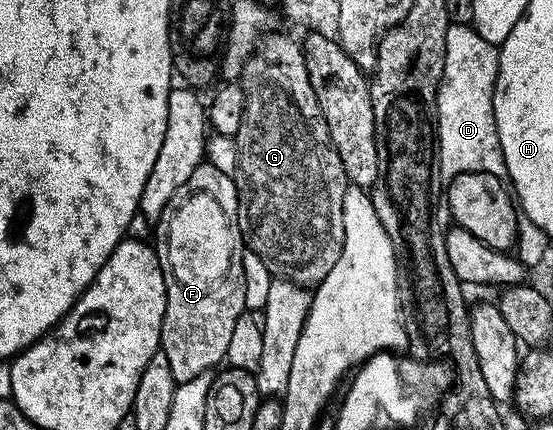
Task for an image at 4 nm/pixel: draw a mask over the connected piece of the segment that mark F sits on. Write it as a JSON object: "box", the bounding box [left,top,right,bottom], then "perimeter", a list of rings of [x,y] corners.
{"box":[152,161,247,384],"perimeter":[[[204,161],[192,173],[192,177],[188,177],[188,181],[184,181],[184,185],[180,185],[180,189],[176,189],[176,193],[172,193],[168,205],[164,205],[164,213],[160,213],[160,217],[153,224],[154,239],[152,238],[152,246],[155,253],[158,254],[158,260],[164,273],[164,285],[166,286],[166,308],[164,309],[164,321],[162,322],[162,342],[160,349],[164,353],[164,357],[168,357],[168,365],[172,365],[172,377],[175,384],[188,382],[205,371],[214,371],[219,366],[217,363],[221,364],[225,360],[236,321],[247,310],[246,267],[242,264],[244,244],[242,242],[242,230],[238,228],[239,214],[238,184],[235,176],[228,173],[220,173],[220,169],[216,169],[212,164]]]}

